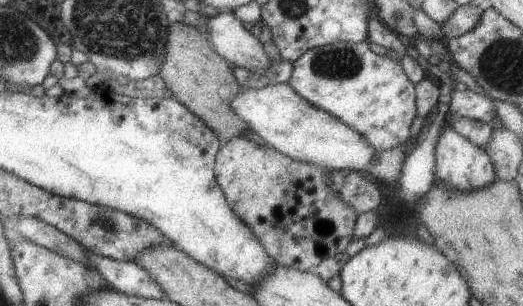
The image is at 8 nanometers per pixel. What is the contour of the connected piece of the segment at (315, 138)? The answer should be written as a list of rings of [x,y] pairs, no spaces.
[[[271,83],[259,90],[241,87],[241,92],[231,99],[231,108],[236,112],[236,115],[240,116],[241,120],[248,124],[253,137],[262,138],[268,146],[272,146],[292,159],[317,165],[326,170],[365,171],[375,181],[380,180],[388,185],[399,185],[401,169],[411,143],[387,150],[374,150],[373,145],[364,136],[361,136],[359,131],[353,130],[352,127],[347,126],[334,115],[312,105],[312,102],[308,102],[306,98],[298,94],[290,83]]]

